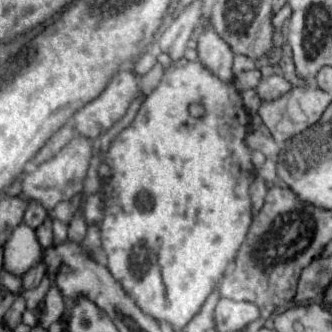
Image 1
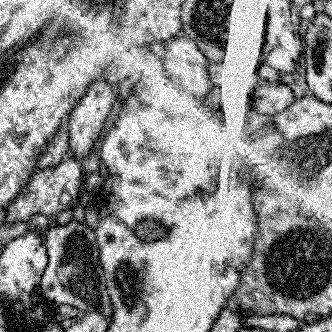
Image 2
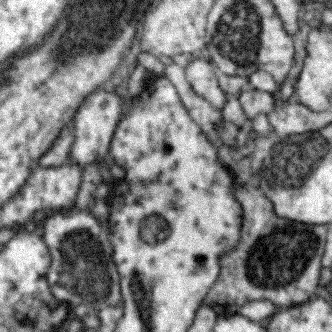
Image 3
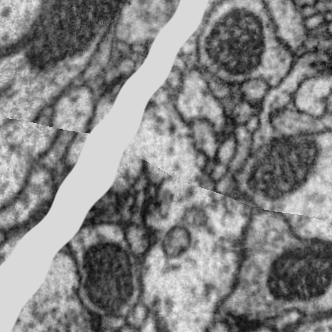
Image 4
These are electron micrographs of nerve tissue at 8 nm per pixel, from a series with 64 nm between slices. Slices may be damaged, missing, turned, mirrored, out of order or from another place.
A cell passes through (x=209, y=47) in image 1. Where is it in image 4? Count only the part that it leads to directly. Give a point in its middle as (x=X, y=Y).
(x=194, y=102)

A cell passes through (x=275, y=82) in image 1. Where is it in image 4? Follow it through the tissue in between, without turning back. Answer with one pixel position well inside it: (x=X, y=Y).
(x=241, y=114)

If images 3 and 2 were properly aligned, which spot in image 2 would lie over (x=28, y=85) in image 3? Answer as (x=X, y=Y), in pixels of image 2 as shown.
(x=24, y=87)

